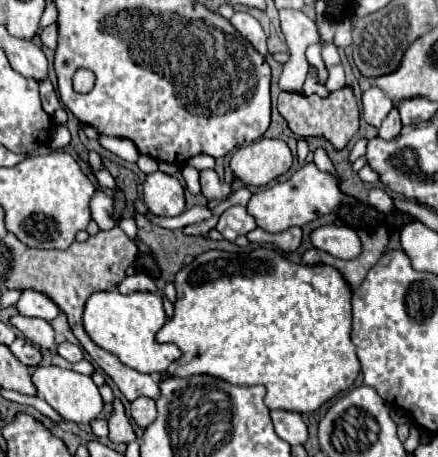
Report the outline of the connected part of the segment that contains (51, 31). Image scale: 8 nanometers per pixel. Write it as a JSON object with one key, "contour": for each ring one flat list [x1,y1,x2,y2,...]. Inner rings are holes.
{"contour":[[51,24,51,26,43,28,43,32,41,32,41,42,43,42,47,48,51,48,51,50,57,48,57,24]]}

